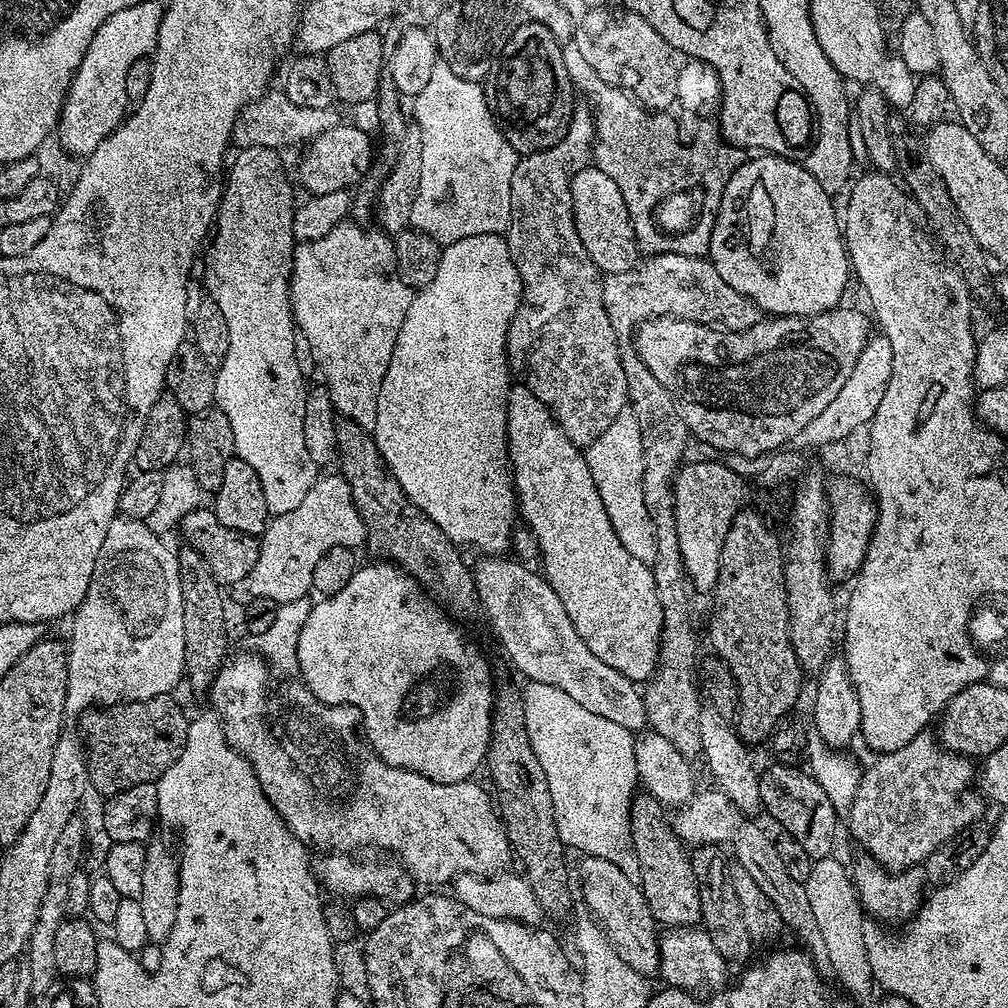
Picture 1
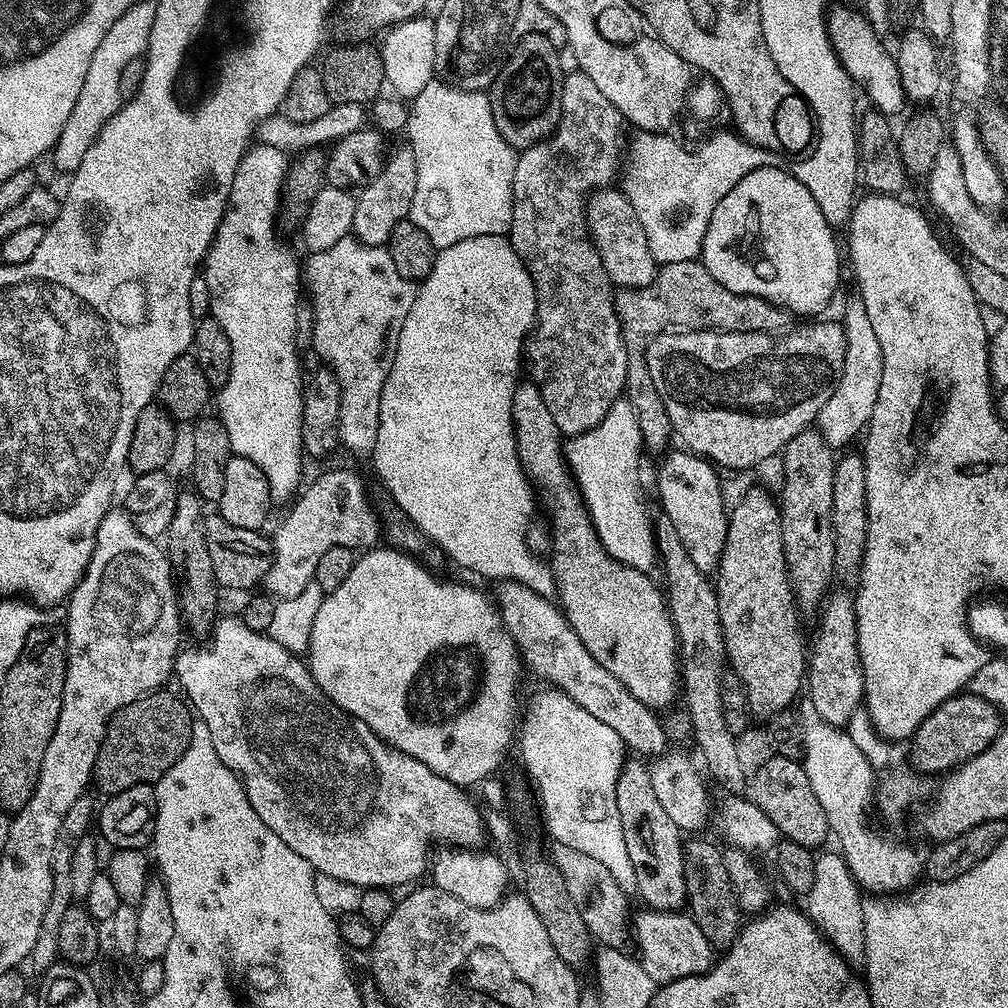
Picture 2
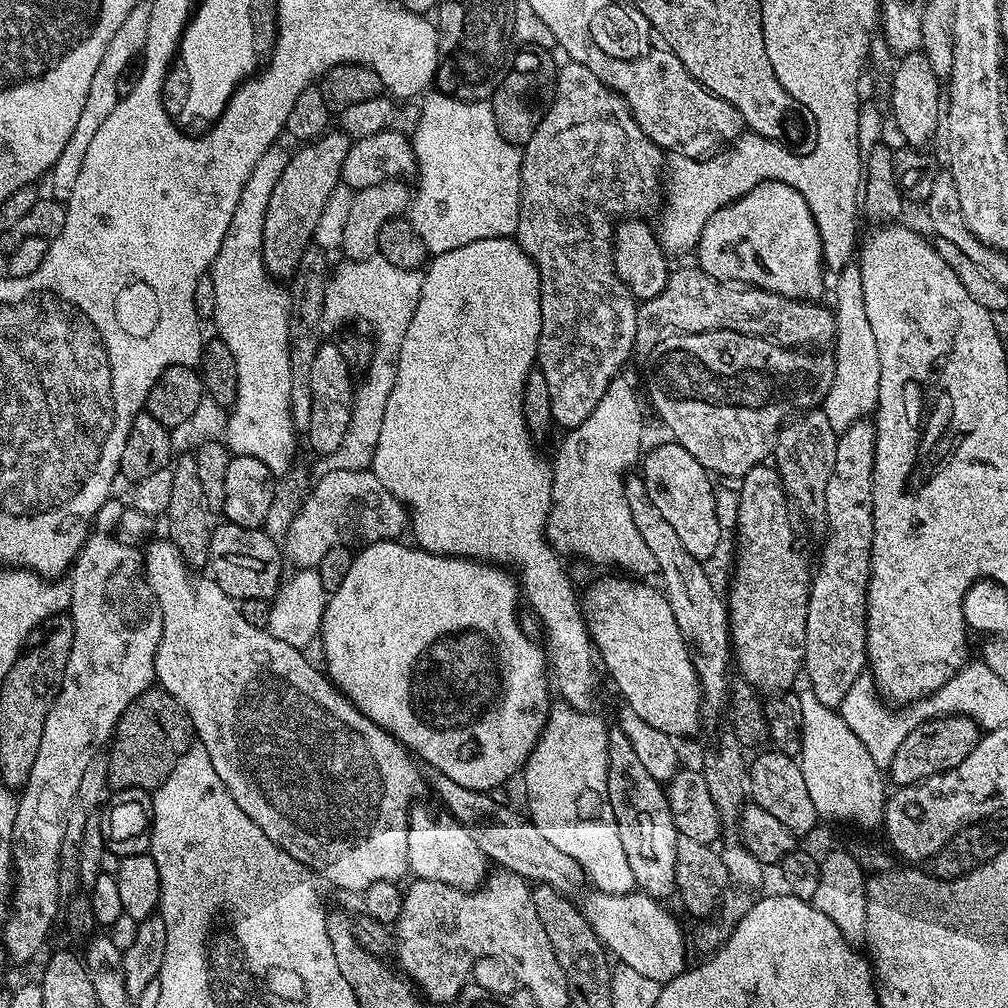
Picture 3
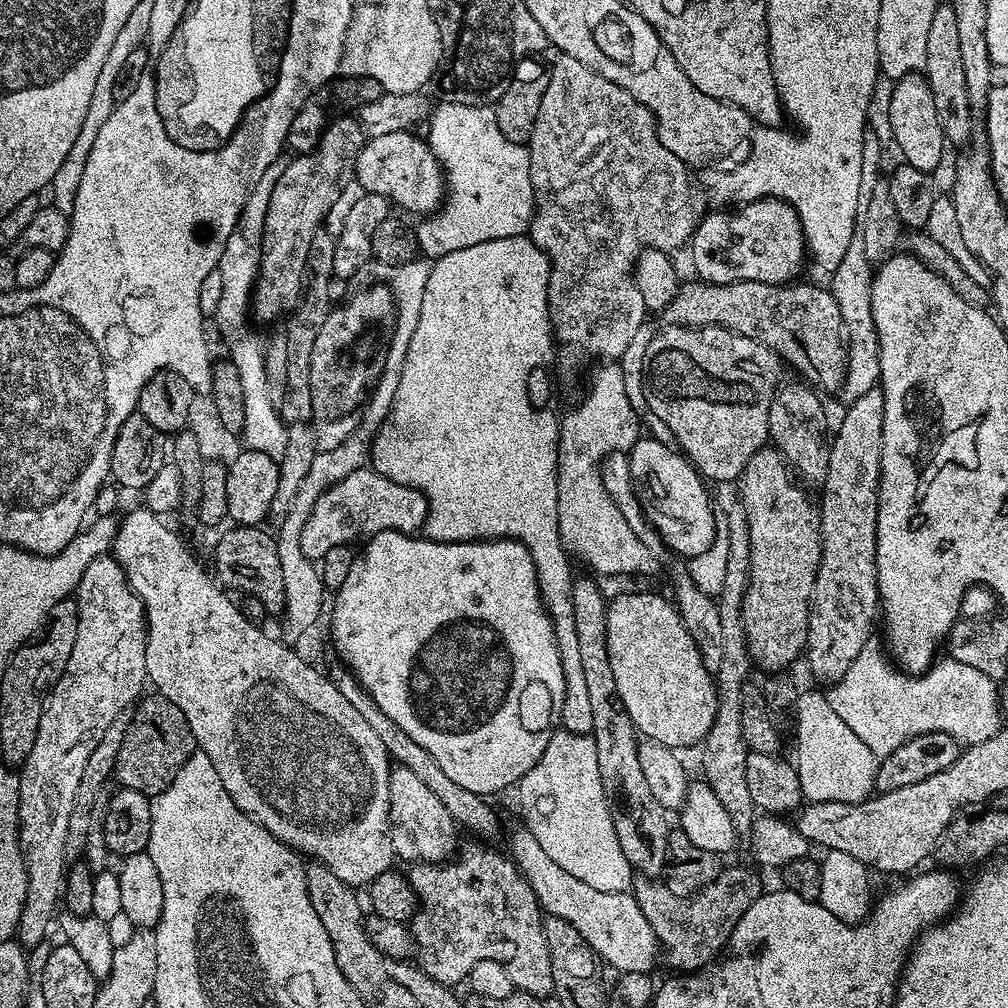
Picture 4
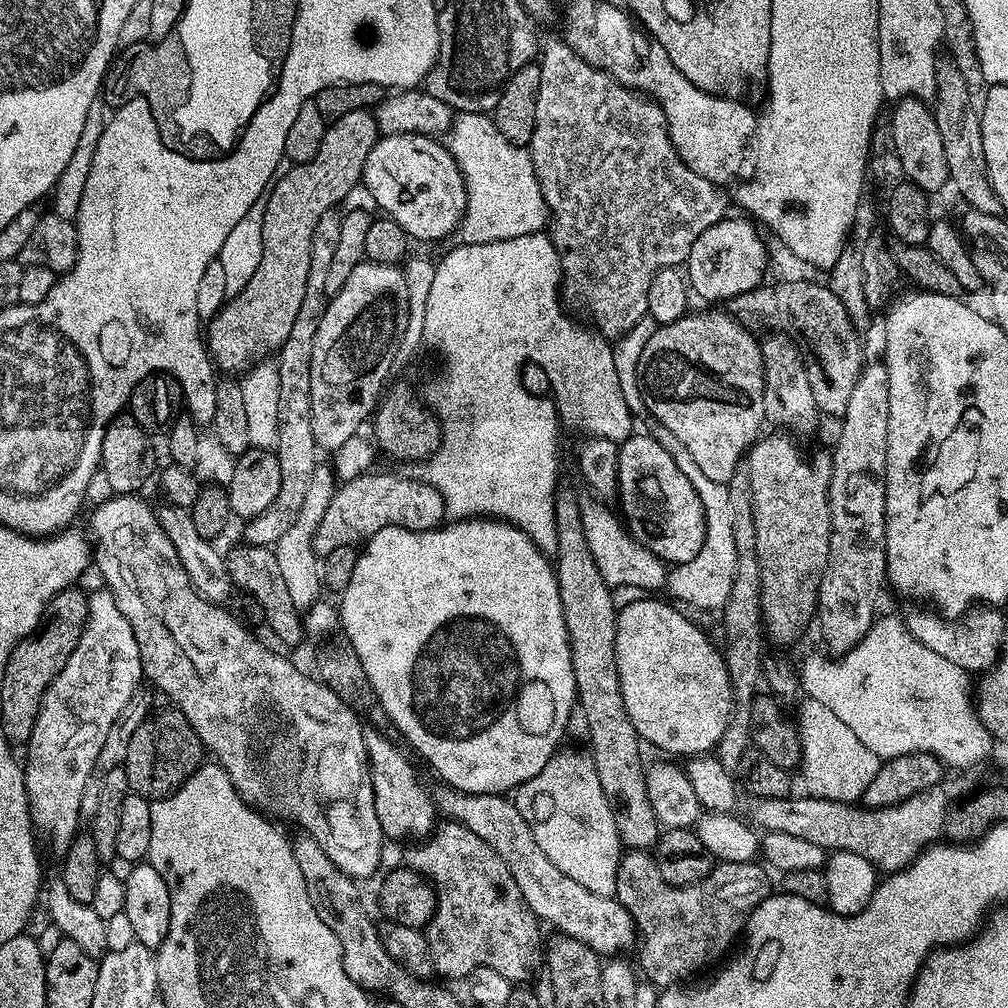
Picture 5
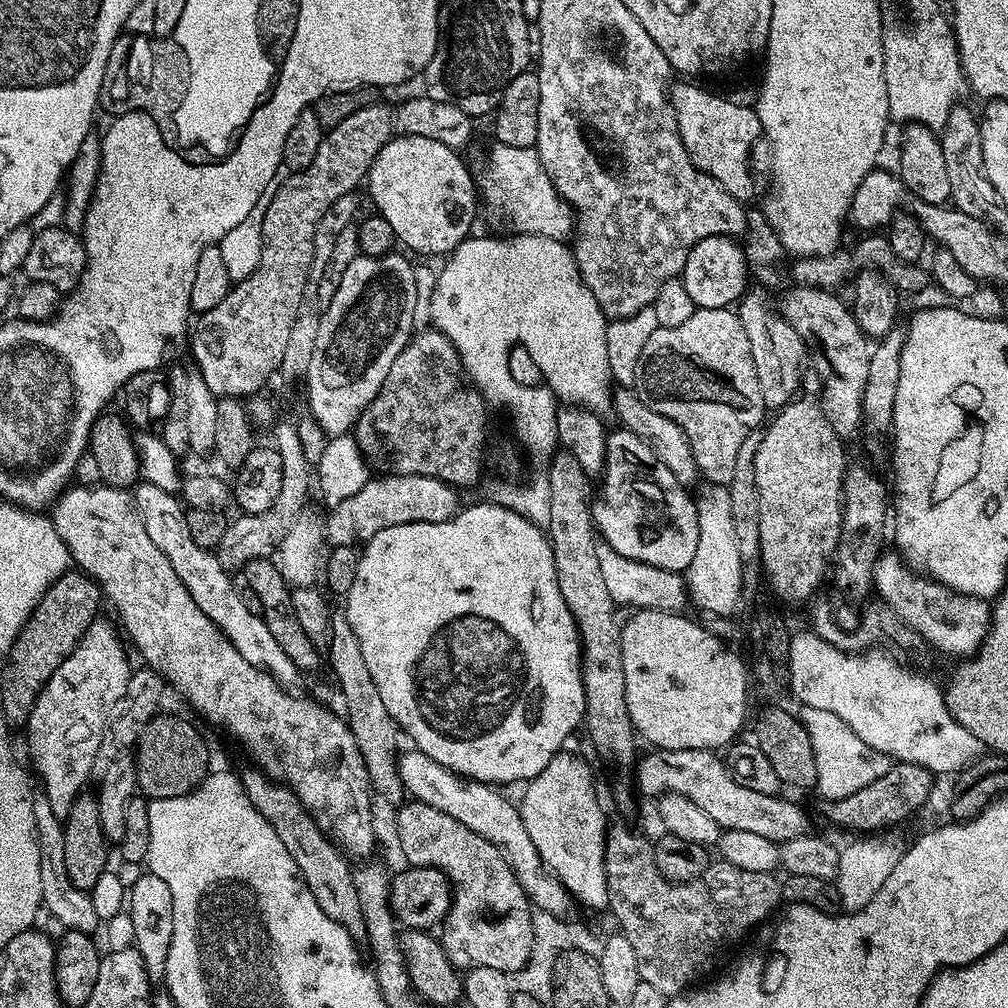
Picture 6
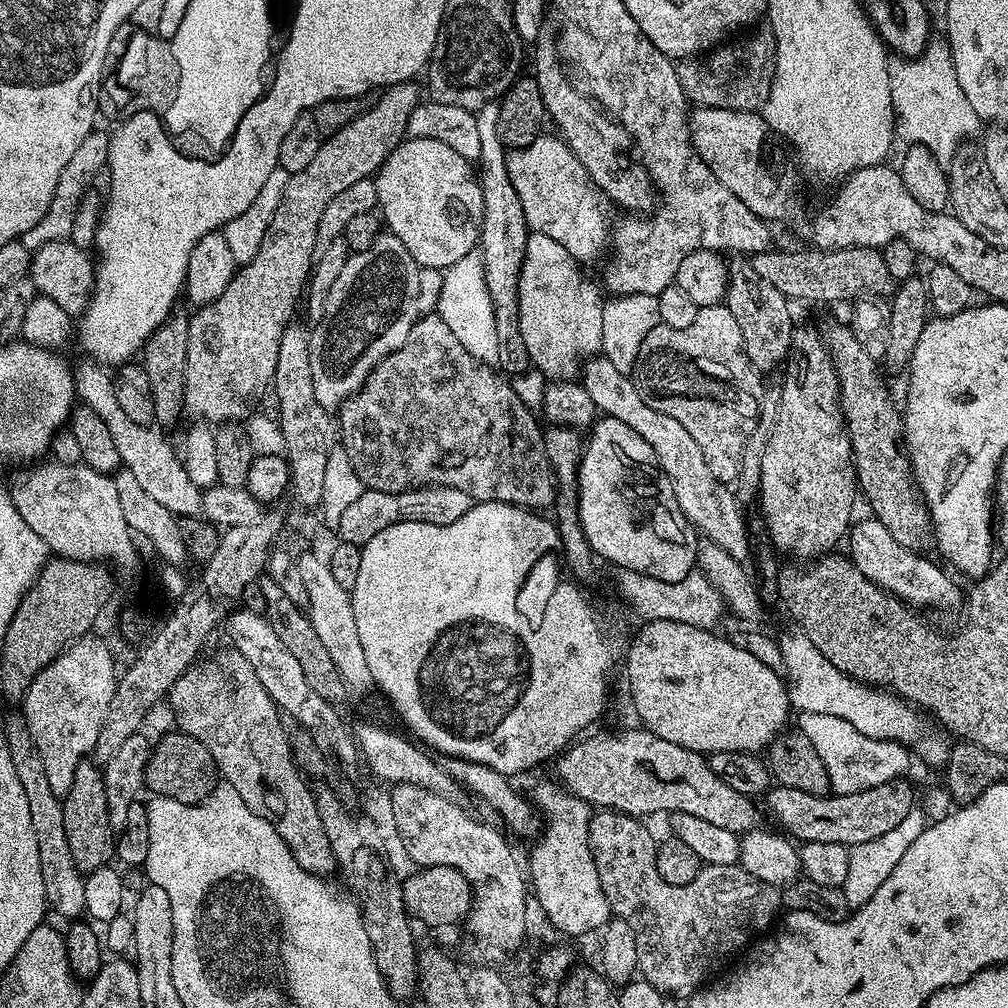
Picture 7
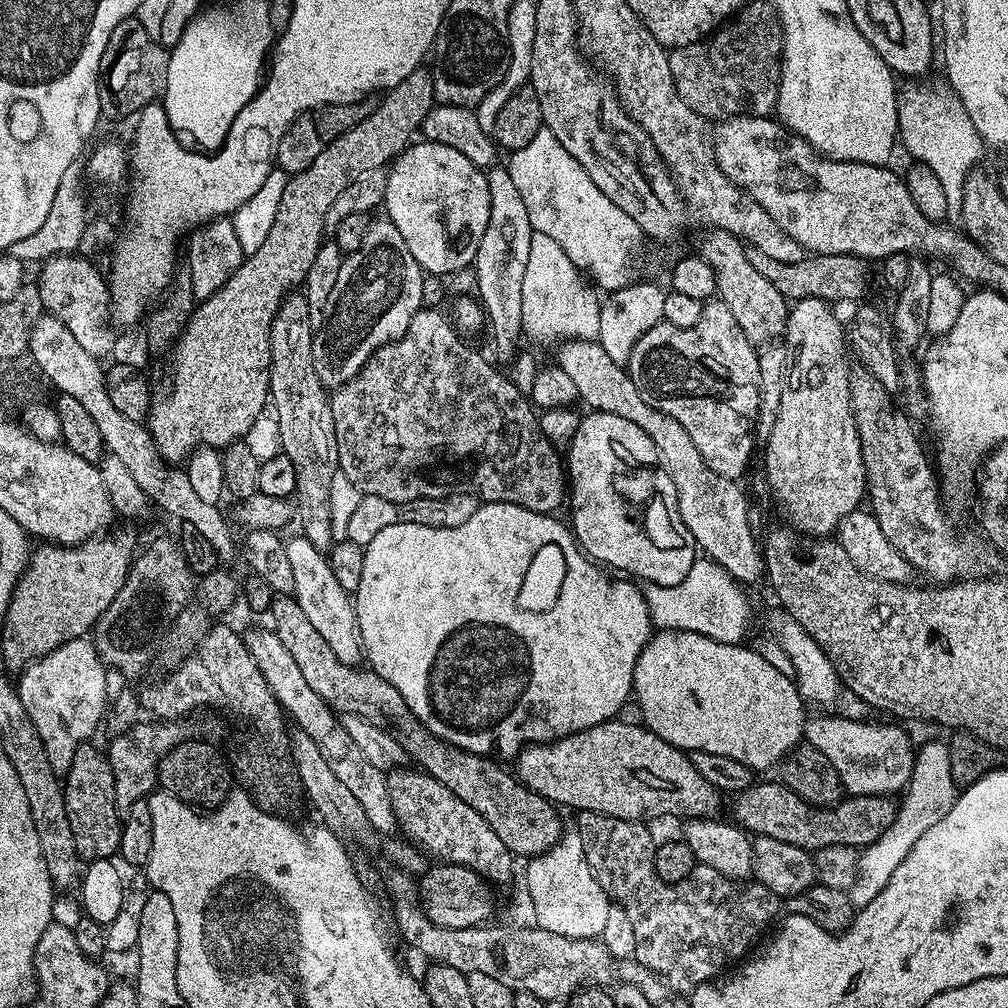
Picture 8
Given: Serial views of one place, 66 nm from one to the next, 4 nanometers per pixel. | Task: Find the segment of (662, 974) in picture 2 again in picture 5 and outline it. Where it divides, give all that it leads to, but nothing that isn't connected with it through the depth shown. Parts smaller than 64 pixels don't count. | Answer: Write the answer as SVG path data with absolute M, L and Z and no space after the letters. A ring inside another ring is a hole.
M437 783L437 788L431 789L432 801L441 817L449 821L464 824L482 842L486 842L506 862L510 874L514 874L514 882L518 882L518 890L522 890L522 898L526 898L526 906L545 925L553 924L557 933L578 938L578 942L588 944L598 954L624 954L628 947L638 940L636 924L624 907L610 896L599 896L586 886L578 886L574 878L566 878L546 853L542 846L534 842L526 818L518 810L518 806L504 794L470 794L457 792L447 784Z

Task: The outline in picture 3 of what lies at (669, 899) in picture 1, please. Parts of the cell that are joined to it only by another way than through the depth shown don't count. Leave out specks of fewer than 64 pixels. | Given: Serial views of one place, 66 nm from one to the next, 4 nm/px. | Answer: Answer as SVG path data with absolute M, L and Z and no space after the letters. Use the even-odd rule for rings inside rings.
M618 726L608 728L608 769L606 770L606 790L610 810L614 810L614 822L618 822L618 839L622 841L622 851L626 853L626 862L634 873L634 882L639 891L663 901L664 896L676 892L676 838L677 831L672 821L672 811L668 805L668 793L661 781L650 778L650 773L642 767L630 738Z

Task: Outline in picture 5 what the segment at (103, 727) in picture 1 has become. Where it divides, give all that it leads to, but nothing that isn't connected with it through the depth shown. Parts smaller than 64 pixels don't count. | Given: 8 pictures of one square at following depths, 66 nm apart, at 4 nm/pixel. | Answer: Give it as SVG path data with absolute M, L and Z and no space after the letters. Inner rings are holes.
M167 706L157 707L149 712L148 717L134 730L134 738L130 738L130 750L126 750L126 758L122 767L126 770L128 787L135 795L149 800L161 800L171 792L181 788L198 770L206 756L204 743L194 734L194 726L180 713L179 708Z

